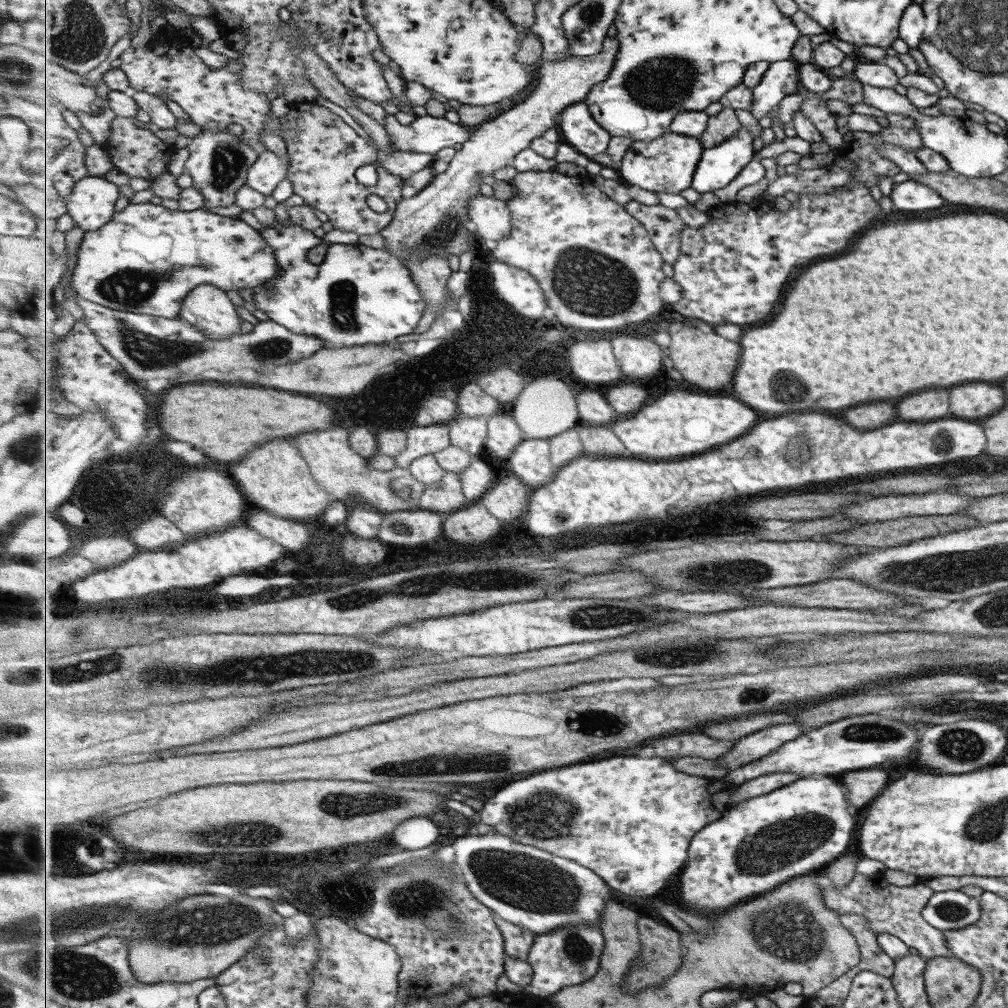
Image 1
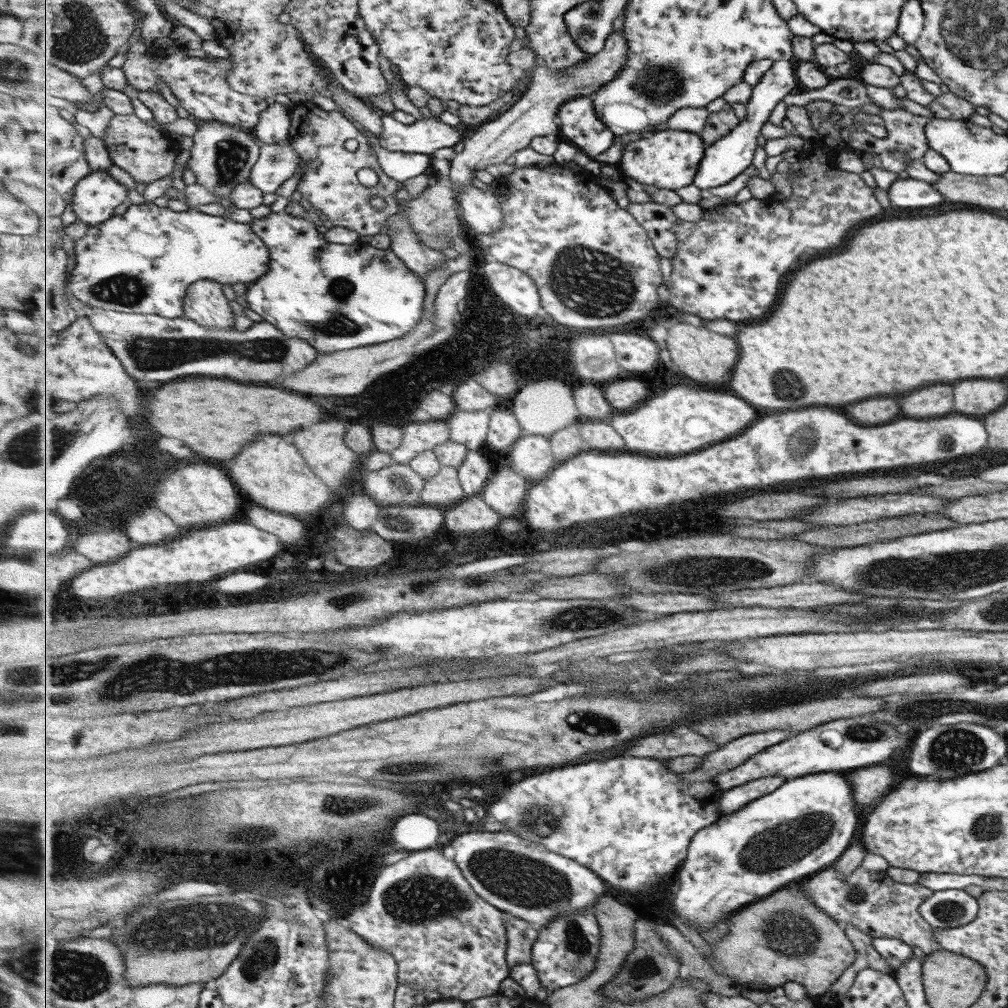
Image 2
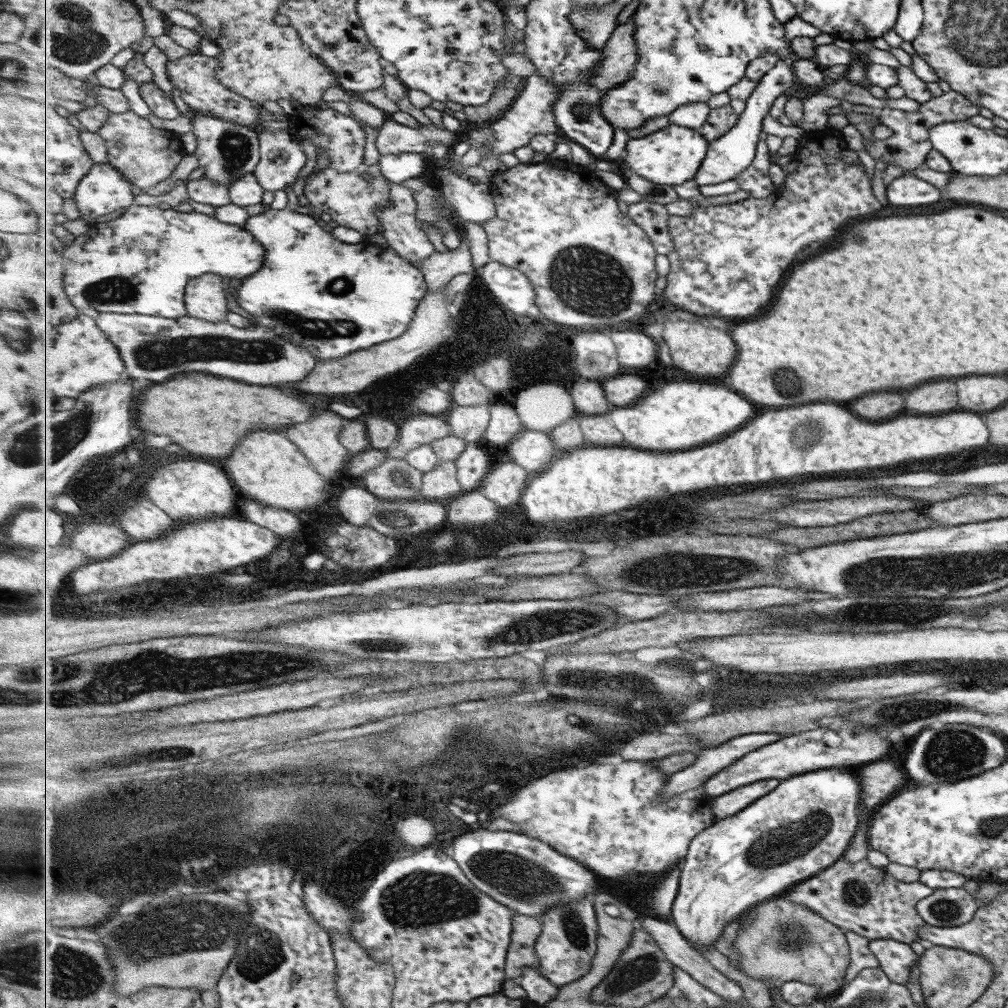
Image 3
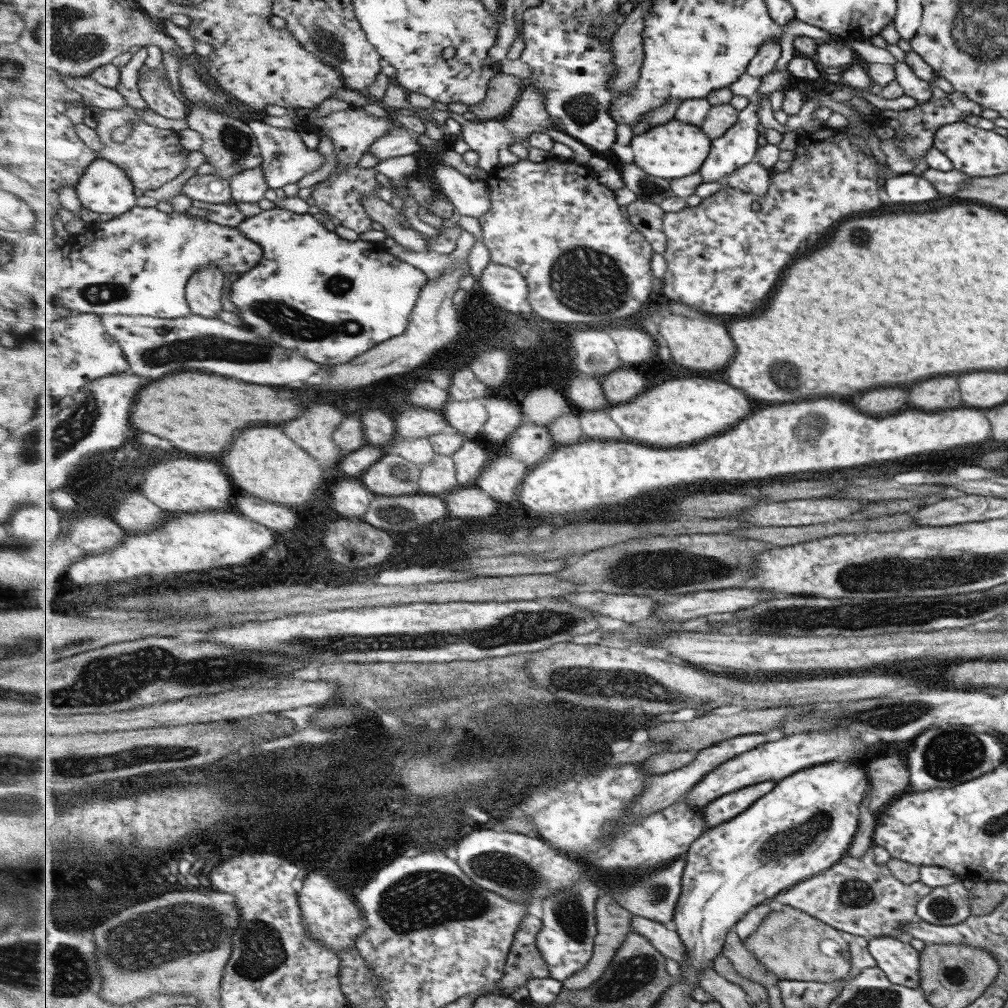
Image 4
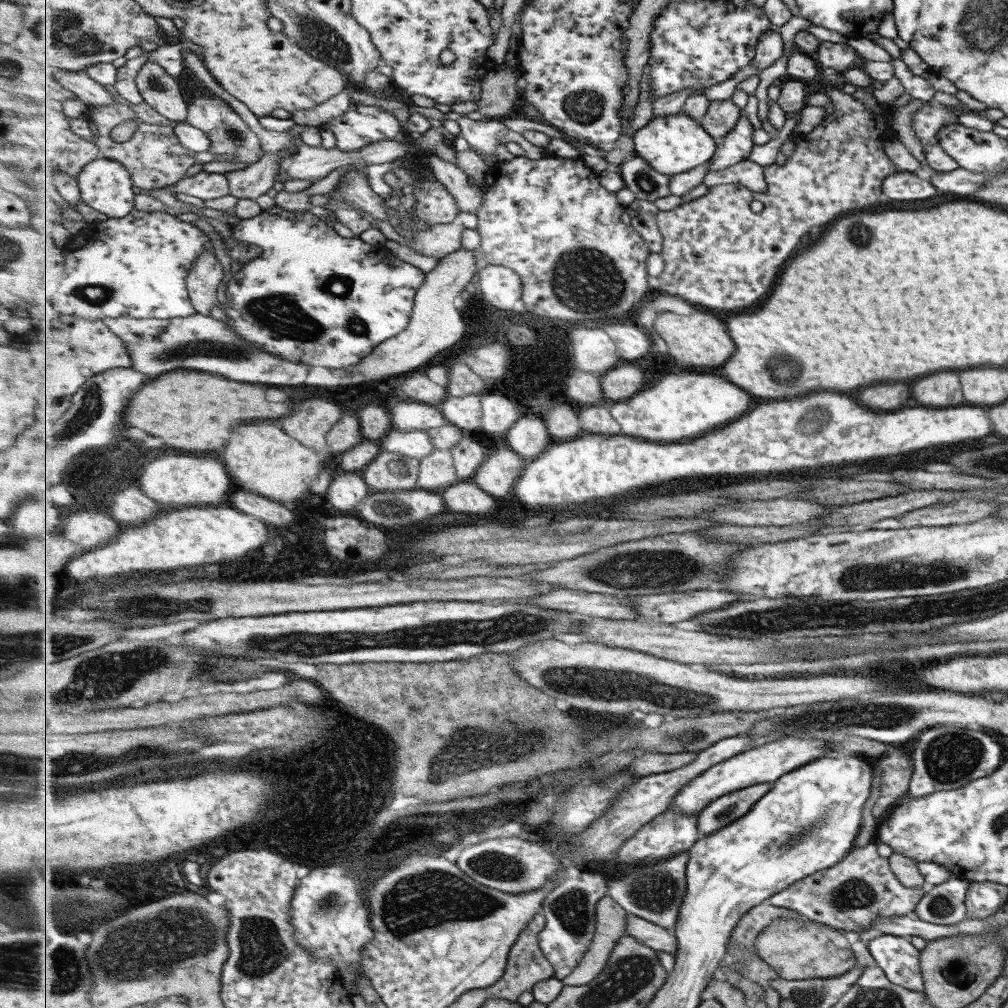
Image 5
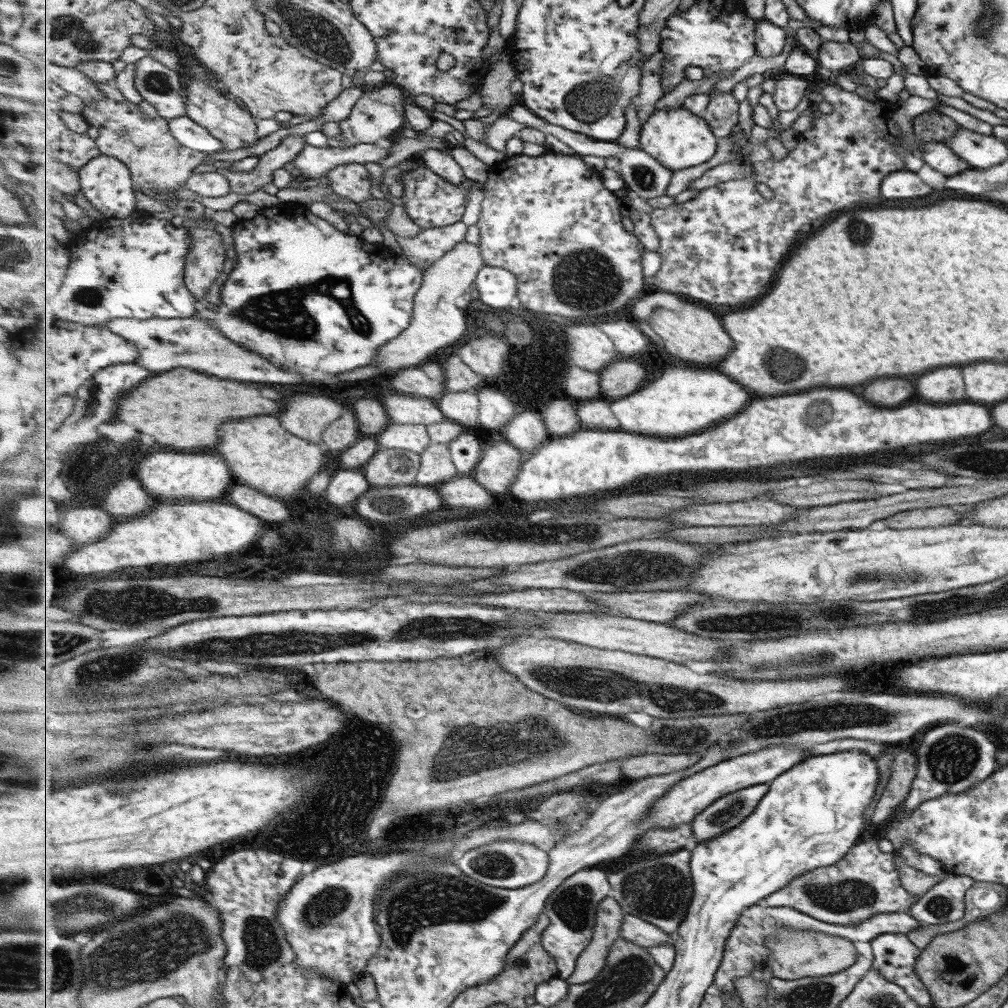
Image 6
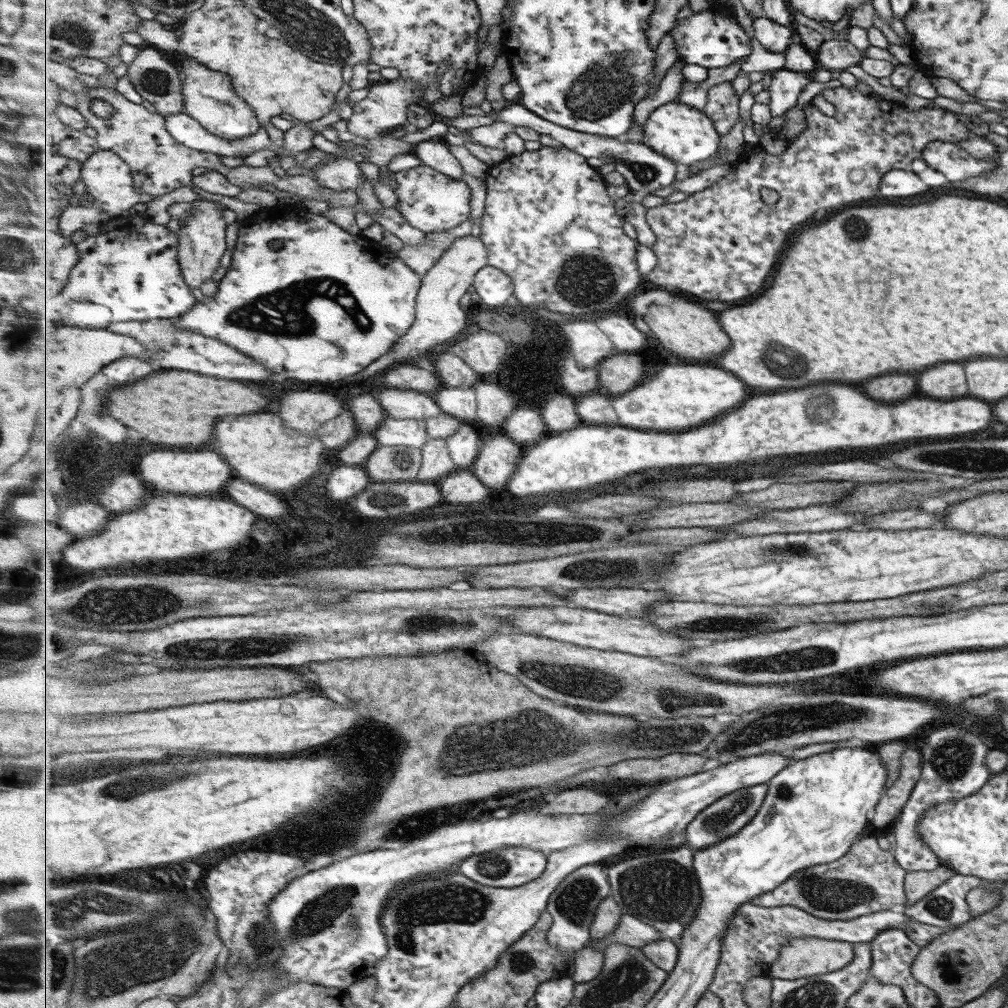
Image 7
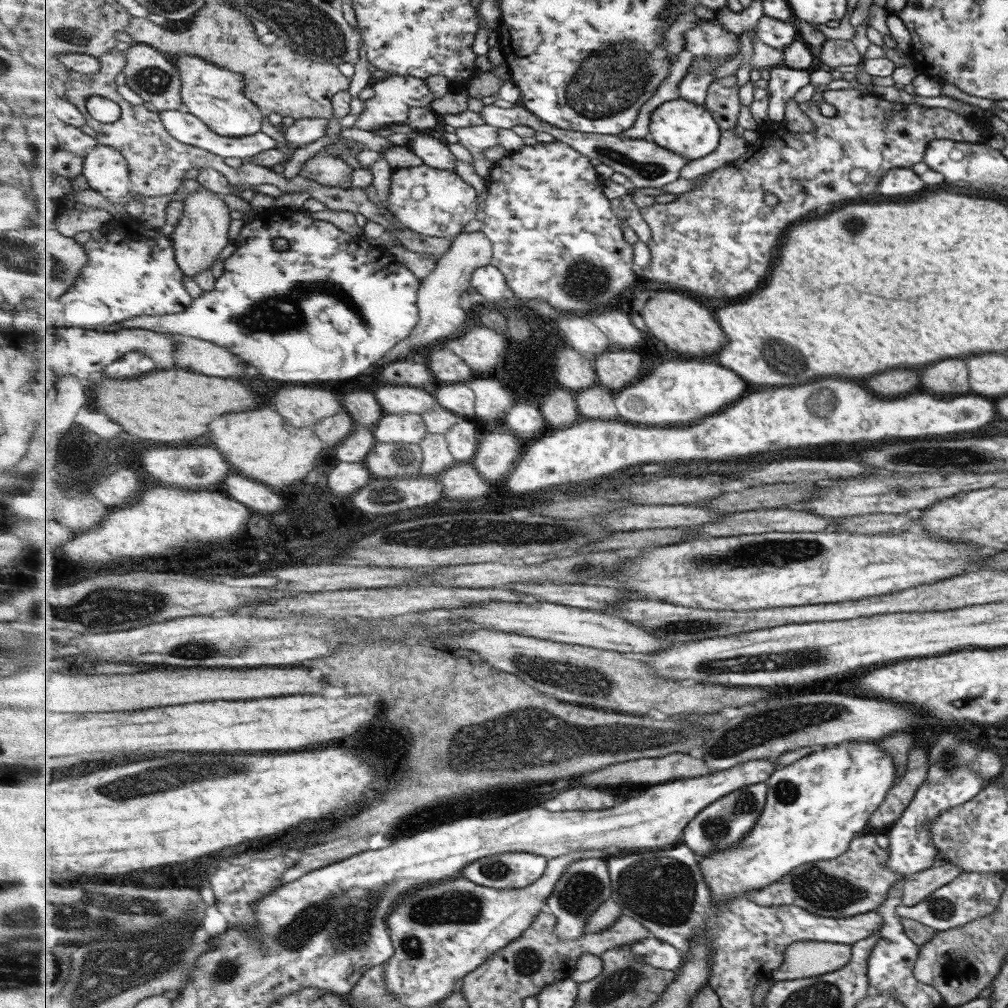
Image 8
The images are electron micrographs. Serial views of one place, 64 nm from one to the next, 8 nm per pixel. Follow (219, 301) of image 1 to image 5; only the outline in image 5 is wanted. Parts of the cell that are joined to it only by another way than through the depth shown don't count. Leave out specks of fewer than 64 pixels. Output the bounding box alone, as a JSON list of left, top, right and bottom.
[187,249,225,316]

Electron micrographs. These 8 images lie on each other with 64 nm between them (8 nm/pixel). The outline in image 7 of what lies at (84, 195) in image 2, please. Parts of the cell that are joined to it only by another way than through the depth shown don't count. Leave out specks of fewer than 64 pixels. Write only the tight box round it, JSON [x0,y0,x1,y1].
[81,149,151,218]

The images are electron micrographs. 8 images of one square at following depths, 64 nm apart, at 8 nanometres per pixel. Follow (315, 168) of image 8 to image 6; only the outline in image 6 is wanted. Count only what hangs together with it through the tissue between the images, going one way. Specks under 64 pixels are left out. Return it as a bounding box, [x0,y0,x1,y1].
[324,164,372,203]

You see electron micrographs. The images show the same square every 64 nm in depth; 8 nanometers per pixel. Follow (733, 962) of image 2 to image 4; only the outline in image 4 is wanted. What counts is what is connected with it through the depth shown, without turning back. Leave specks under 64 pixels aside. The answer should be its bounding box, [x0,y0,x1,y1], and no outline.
[743,904,851,984]

